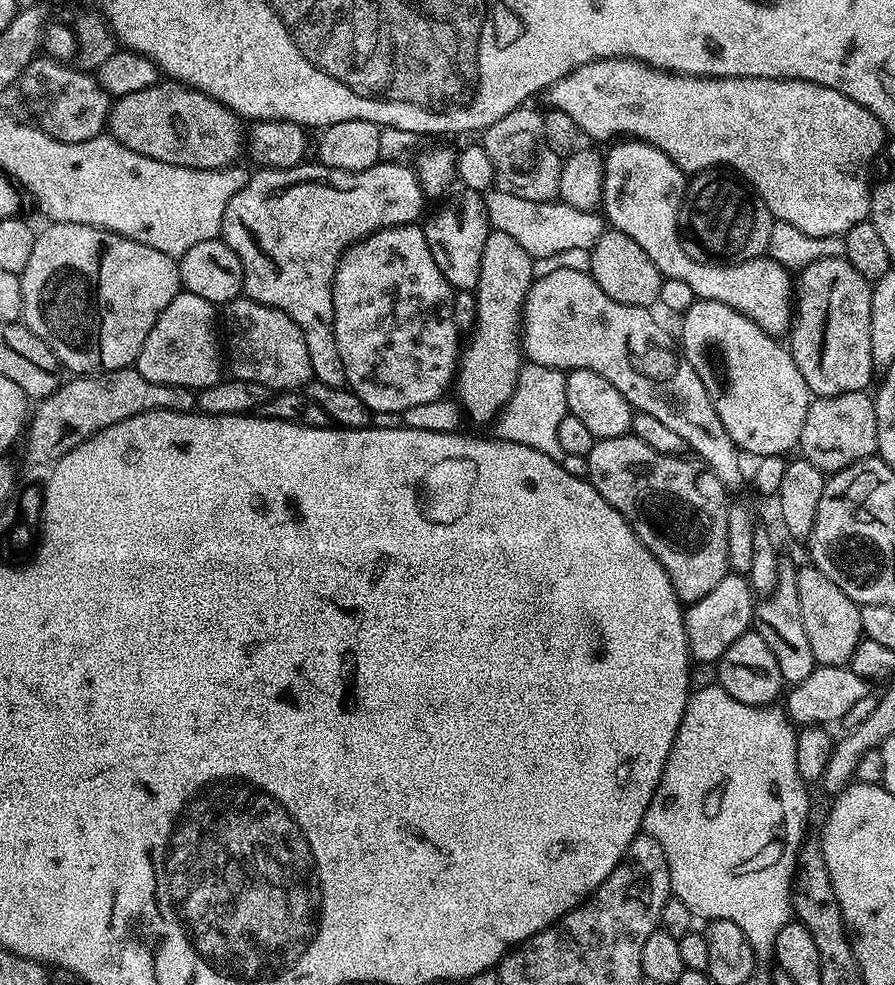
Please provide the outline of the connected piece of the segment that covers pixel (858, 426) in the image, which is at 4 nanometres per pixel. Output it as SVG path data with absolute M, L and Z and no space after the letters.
M867 391L851 392L822 396L809 403L798 452L823 474L840 474L851 469L860 460L873 455L877 442L878 418L875 399Z

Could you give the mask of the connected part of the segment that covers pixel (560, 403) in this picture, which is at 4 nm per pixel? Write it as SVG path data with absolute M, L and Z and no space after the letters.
M528 362L516 375L512 396L505 401L504 407L495 417L495 435L501 440L530 446L538 450L538 454L546 454L550 458L560 460L565 454L562 445L558 442L558 426L566 415L569 415L569 410L566 402L565 373L559 368Z

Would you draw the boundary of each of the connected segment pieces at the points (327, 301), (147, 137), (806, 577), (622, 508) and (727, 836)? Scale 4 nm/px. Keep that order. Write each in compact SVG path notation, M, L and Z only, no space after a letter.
M301 162L295 164L293 168L260 168L256 170L256 173L253 171L249 175L246 186L242 186L242 190L238 190L238 194L234 194L234 198L230 198L230 202L226 202L226 214L222 214L220 236L224 243L230 246L230 250L234 250L234 254L238 254L238 262L242 262L244 292L247 299L257 300L259 304L282 310L290 318L294 318L294 322L306 338L306 350L310 350L310 366L314 379L326 386L342 388L347 385L348 379L346 378L346 366L342 366L342 354L338 354L338 342L334 338L334 302L332 301L332 283L340 257L344 255L346 249L352 247L355 241L370 236L374 232L381 232L383 228L397 228L403 224L417 223L421 219L420 211L424 208L426 197L420 189L419 177L413 172L413 169L411 172L404 162L378 163L361 172L343 172L328 168L319 162L311 163Z
M157 82L138 94L119 97L108 109L107 131L134 154L183 168L223 170L237 163L241 117L196 88Z
M814 566L796 568L798 582L798 606L802 610L802 630L806 630L806 638L810 641L813 661L817 665L838 666L851 665L854 650L864 636L861 605L852 601L850 594L842 590L842 586L830 582L822 570Z
M631 434L619 436L618 438L597 440L587 458L588 475L586 479L588 483L594 486L594 490L598 490L598 494L602 494L602 498L606 498L606 502L610 502L610 506L614 506L614 510L618 510L618 514L622 514L622 518L626 518L626 522L632 527L632 533L644 543L646 550L650 550L650 554L654 554L654 558L658 558L658 562L666 570L666 574L676 591L676 597L680 601L685 605L690 605L706 598L706 594L710 594L710 590L714 590L714 586L718 586L718 582L722 582L722 578L729 575L728 555L726 554L726 518L730 507L730 496L722 486L722 482L718 482L716 475L709 470L707 464L696 458L684 460L683 455L667 456L658 450L654 450L646 442L642 442L638 437Z
M719 686L693 691L688 697L688 705L682 714L682 722L678 726L678 734L674 738L674 746L666 758L666 766L662 770L662 778L658 782L656 792L652 796L650 806L644 815L643 831L652 836L662 846L666 854L666 862L670 870L672 895L678 897L697 917L704 916L705 921L729 920L735 922L746 934L750 946L757 957L771 957L776 950L778 930L786 926L794 916L794 877L798 857L805 847L804 831L808 828L808 788L809 785L798 774L796 765L796 733L788 713L780 706L761 706L738 702L726 690Z

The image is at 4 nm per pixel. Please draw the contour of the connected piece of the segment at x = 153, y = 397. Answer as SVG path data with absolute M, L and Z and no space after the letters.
M135 367L99 374L76 374L68 379L61 383L58 390L54 390L54 394L39 401L31 409L30 419L26 425L26 441L28 440L28 456L36 464L51 465L82 442L89 440L95 432L101 432L106 426L114 426L134 414L153 412L155 408L165 408L171 412L191 412L196 408L196 392L193 389L150 382L150 378L136 371Z

